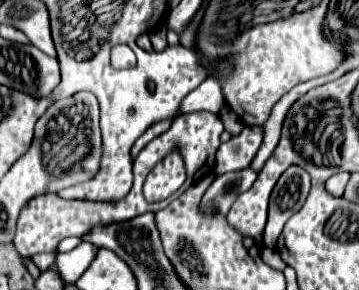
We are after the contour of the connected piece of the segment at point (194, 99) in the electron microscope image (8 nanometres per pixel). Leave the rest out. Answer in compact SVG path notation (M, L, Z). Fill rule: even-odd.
M208 78L204 80L198 86L198 88L192 90L180 104L180 114L186 114L186 112L212 112L212 114L218 114L220 108L224 104L224 98L222 98L222 92L220 92L220 84L216 78Z

